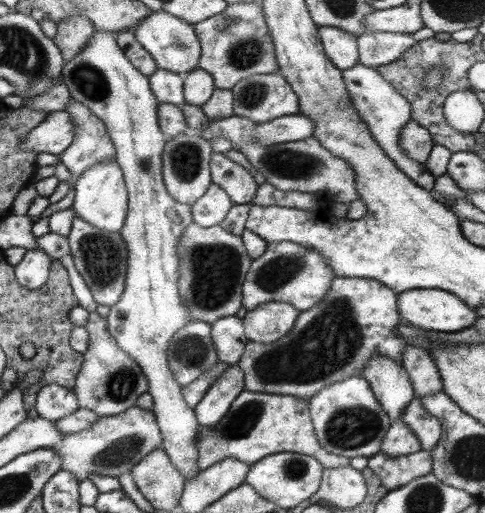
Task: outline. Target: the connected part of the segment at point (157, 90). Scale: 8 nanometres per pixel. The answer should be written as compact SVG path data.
M157 68L148 77L148 83L158 104L165 103L180 107L184 103L183 83L180 75Z

